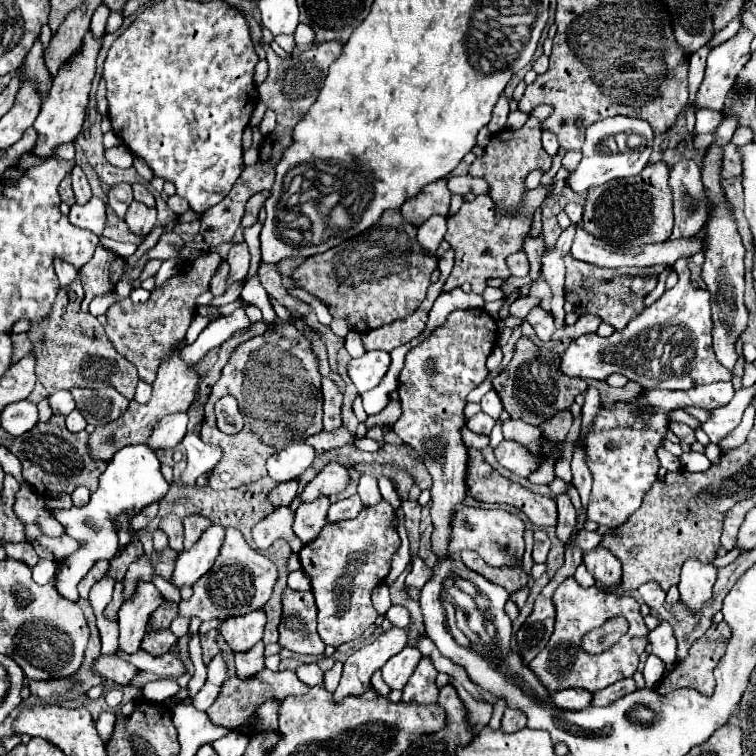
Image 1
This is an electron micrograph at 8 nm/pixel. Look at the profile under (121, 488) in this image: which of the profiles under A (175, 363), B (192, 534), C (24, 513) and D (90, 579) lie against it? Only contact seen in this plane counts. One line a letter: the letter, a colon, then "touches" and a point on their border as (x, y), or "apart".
A: touches (125, 446)
B: apart
C: touches (58, 521)
D: touches (86, 574)

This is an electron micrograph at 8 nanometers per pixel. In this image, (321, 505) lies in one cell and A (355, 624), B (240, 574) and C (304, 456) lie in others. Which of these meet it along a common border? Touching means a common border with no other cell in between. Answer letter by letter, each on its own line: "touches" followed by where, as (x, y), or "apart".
A: touches (318, 534)
B: apart
C: apart

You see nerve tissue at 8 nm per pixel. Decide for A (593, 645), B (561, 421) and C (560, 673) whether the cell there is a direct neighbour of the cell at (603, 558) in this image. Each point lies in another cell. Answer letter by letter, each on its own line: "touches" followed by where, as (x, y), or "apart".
A: apart
B: apart
C: touches (603, 586)

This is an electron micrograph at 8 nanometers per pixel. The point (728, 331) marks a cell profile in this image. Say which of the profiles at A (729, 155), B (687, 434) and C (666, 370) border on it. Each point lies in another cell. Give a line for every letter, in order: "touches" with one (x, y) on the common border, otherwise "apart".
A: touches (721, 159)
B: apart
C: touches (711, 334)

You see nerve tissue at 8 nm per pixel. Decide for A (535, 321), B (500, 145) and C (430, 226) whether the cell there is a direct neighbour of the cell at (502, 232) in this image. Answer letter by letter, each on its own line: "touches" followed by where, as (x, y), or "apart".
A: apart
B: touches (493, 201)
C: touches (446, 228)

